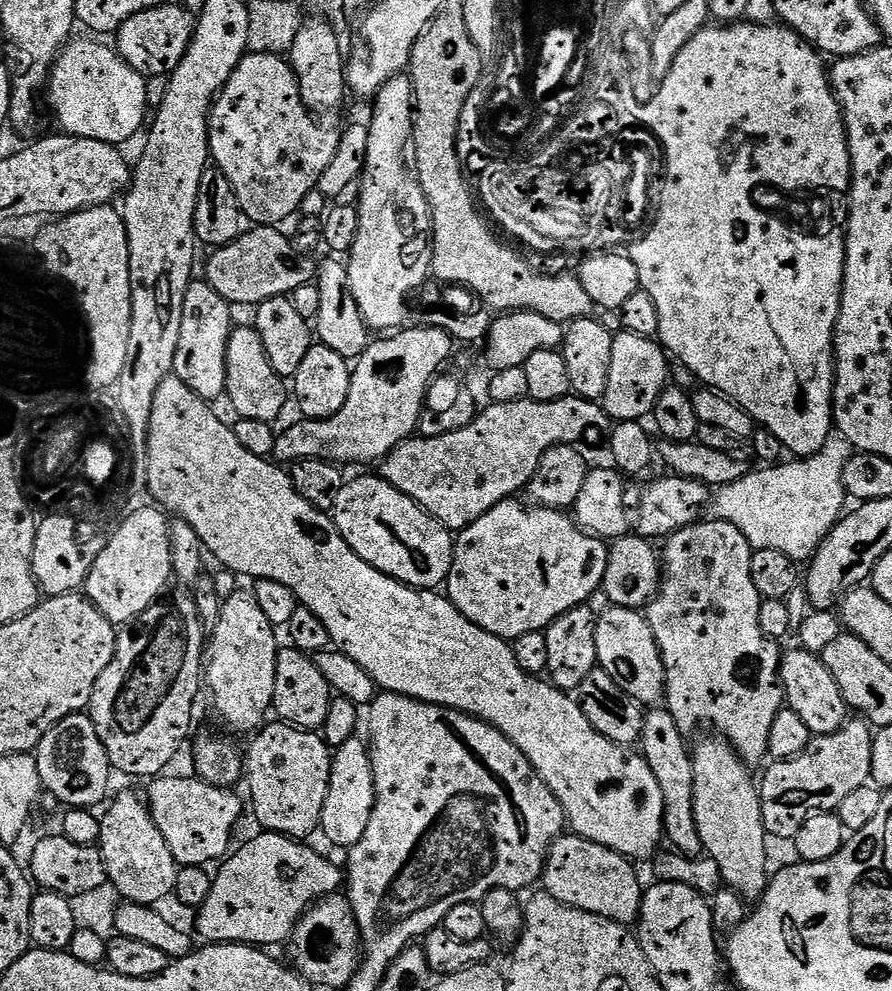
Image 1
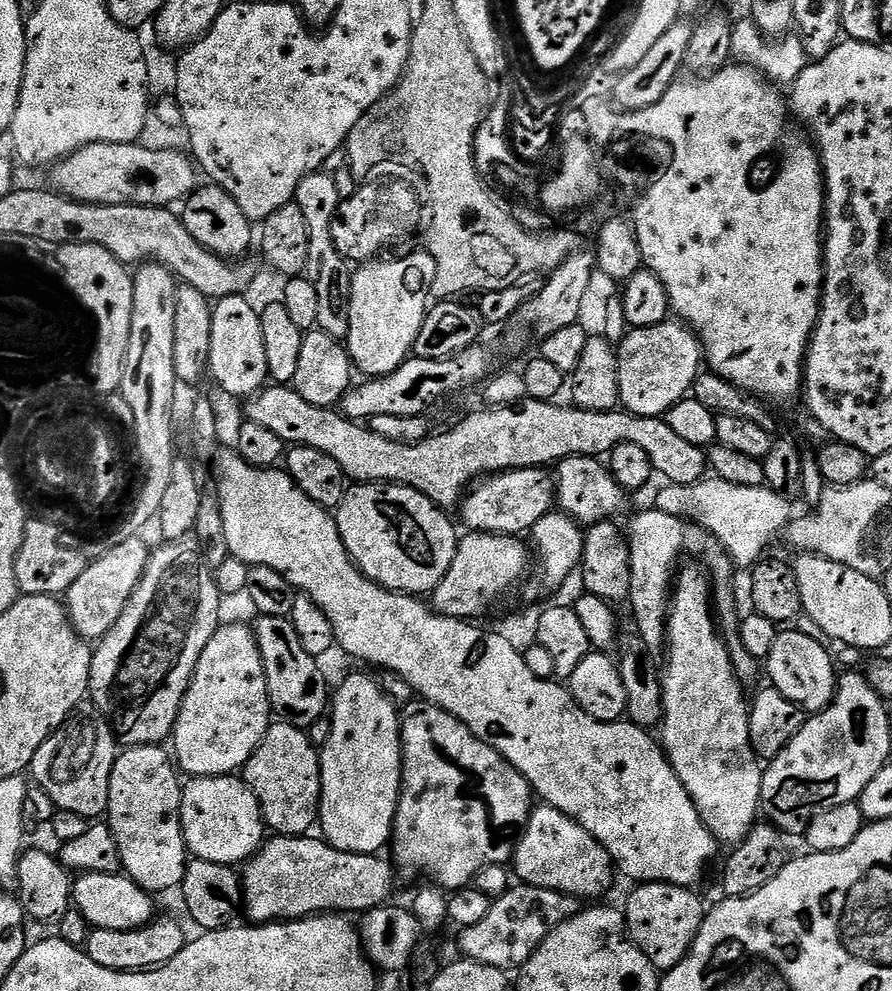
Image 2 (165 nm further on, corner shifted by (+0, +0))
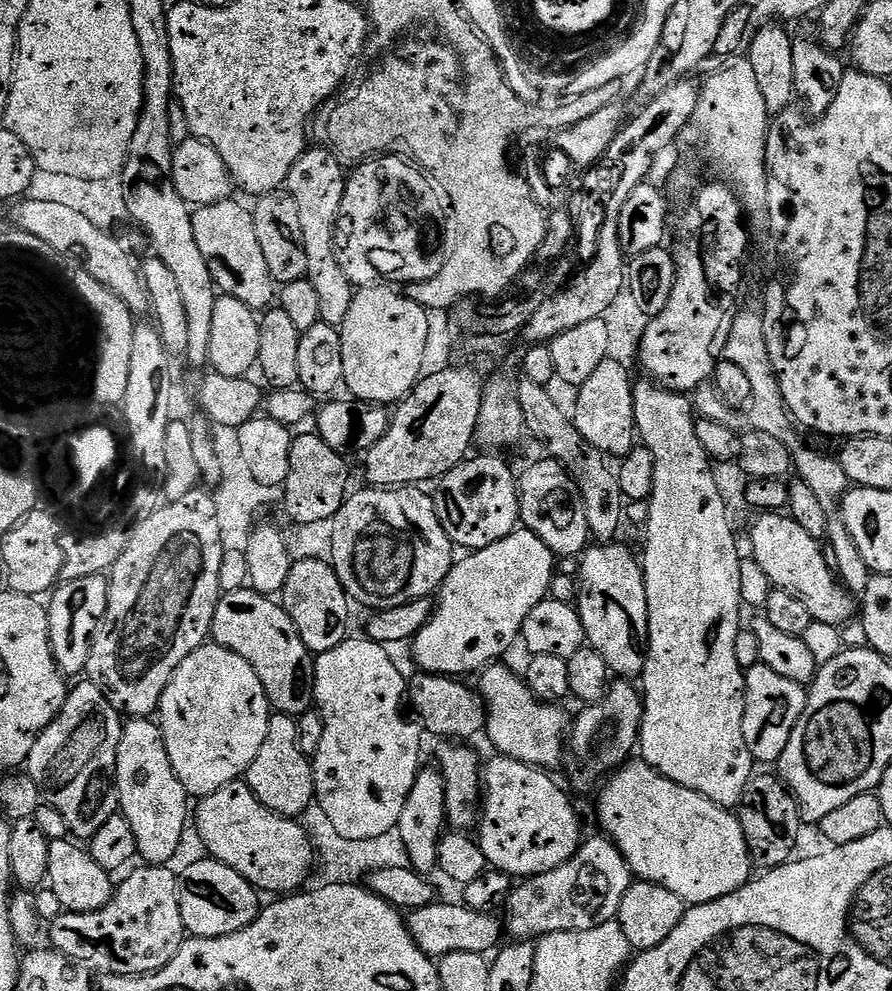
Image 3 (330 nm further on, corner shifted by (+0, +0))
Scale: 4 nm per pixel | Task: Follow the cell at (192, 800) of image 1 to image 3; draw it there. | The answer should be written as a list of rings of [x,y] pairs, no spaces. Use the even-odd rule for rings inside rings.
[[[244,782],[222,786],[214,790],[214,794],[203,797],[197,804],[200,805],[197,808],[195,805],[194,808],[194,827],[201,835],[207,855],[211,859],[230,866],[230,870],[238,870],[242,878],[249,880],[257,890],[264,894],[267,892],[295,894],[309,883],[314,872],[312,863],[315,865],[318,859],[312,840],[299,819],[279,816],[274,814],[274,810],[262,806],[262,802],[258,802],[258,798]]]

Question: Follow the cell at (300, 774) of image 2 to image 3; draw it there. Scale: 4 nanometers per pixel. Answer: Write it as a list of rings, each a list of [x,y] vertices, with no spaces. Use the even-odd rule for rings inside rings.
[[[273,711],[268,718],[266,742],[262,742],[262,750],[258,750],[258,758],[246,773],[246,783],[252,793],[274,814],[289,818],[303,817],[304,811],[316,798],[316,776],[312,772],[312,760],[302,754],[302,746],[298,746],[297,717],[287,716]]]

